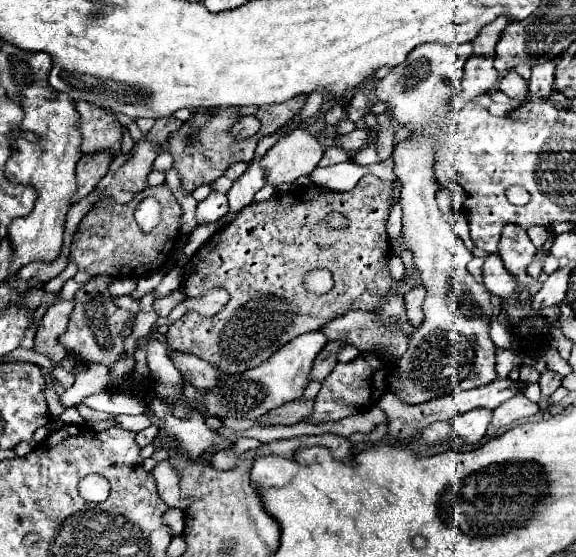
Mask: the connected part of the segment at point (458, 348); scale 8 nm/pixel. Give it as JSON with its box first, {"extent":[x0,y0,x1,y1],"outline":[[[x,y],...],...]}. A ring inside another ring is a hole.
{"extent":[394,135,496,405],"outline":[[[410,135],[394,145],[394,173],[402,181],[402,233],[412,249],[414,263],[426,287],[424,323],[412,331],[408,351],[398,361],[404,391],[398,397],[410,405],[418,405],[448,393],[486,385],[496,379],[494,373],[494,343],[488,335],[488,317],[492,315],[490,293],[476,283],[468,273],[472,253],[464,241],[442,219],[436,205],[438,181],[434,177],[434,147],[432,135]]]}

